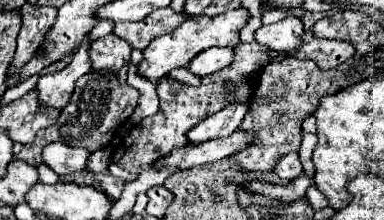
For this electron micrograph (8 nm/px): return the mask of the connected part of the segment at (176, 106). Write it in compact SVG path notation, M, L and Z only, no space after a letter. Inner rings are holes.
M257 41L251 43L239 43L233 49L233 61L227 69L215 71L207 77L201 79L199 87L191 87L183 83L183 89L179 89L179 93L171 93L169 87L169 77L165 77L163 81L159 81L157 85L157 95L161 101L159 111L153 117L143 119L139 125L135 125L121 141L121 145L113 151L113 163L117 163L121 169L129 171L129 173L141 173L153 167L153 163L167 155L173 147L181 147L187 145L187 131L191 127L195 127L199 121L203 121L205 117L221 111L227 105L239 103L239 101L251 101L253 97L253 89L255 89L255 77L263 71L263 67L271 61L269 57L269 49L259 45Z

